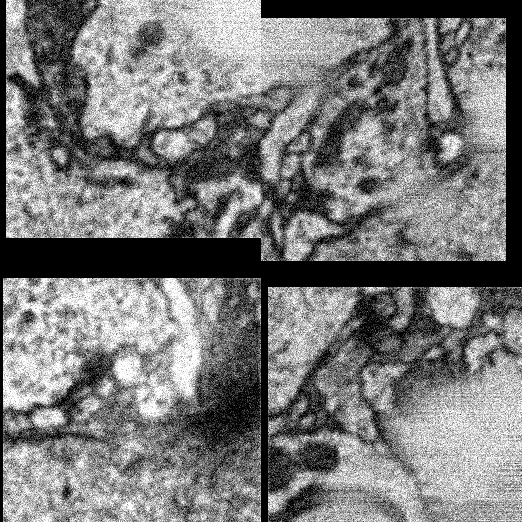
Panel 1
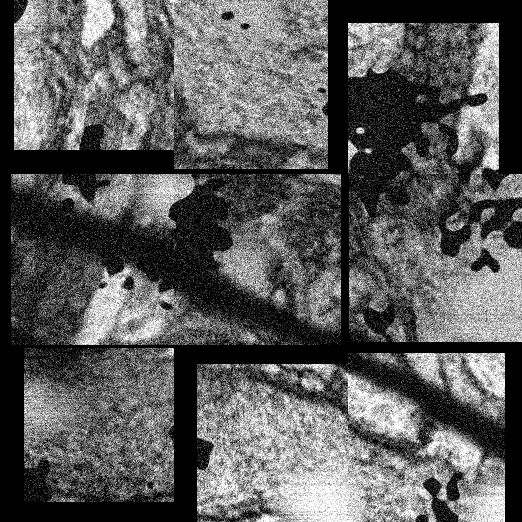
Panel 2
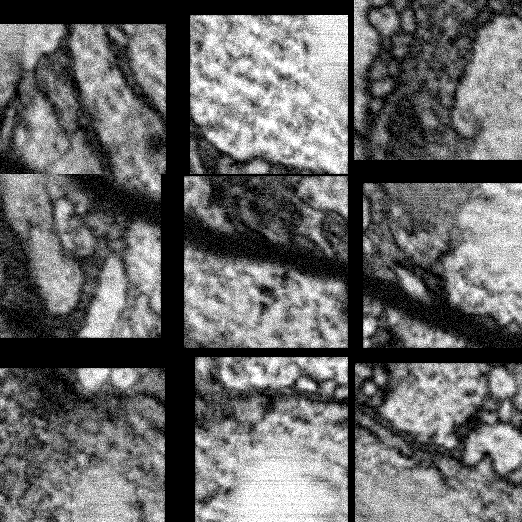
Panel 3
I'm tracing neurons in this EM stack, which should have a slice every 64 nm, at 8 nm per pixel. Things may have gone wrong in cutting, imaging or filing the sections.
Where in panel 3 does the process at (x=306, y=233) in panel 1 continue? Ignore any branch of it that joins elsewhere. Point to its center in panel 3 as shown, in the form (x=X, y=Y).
(x=501, y=442)

